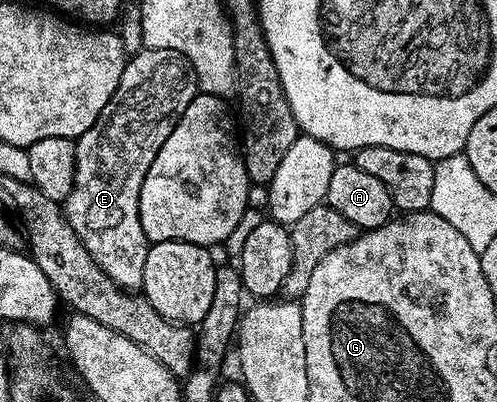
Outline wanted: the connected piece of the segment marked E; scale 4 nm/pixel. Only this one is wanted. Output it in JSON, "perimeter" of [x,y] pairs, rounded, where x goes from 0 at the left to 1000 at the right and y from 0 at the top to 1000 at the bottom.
{"perimeter":[[[292,119],[280,127],[272,144],[268,137],[256,152],[241,209],[233,209],[233,229],[225,229],[225,249],[209,259],[193,308],[185,308],[177,328],[153,346],[149,463],[129,500],[133,550],[185,647],[209,667],[213,684],[233,709],[264,726],[276,724],[286,709],[298,619],[294,580],[282,557],[282,468],[290,458],[290,438],[298,438],[298,418],[306,398],[314,398],[314,378],[322,378],[330,348],[338,348],[346,318],[354,318],[370,269],[378,269],[390,236],[400,231],[390,172],[362,129]]]}

